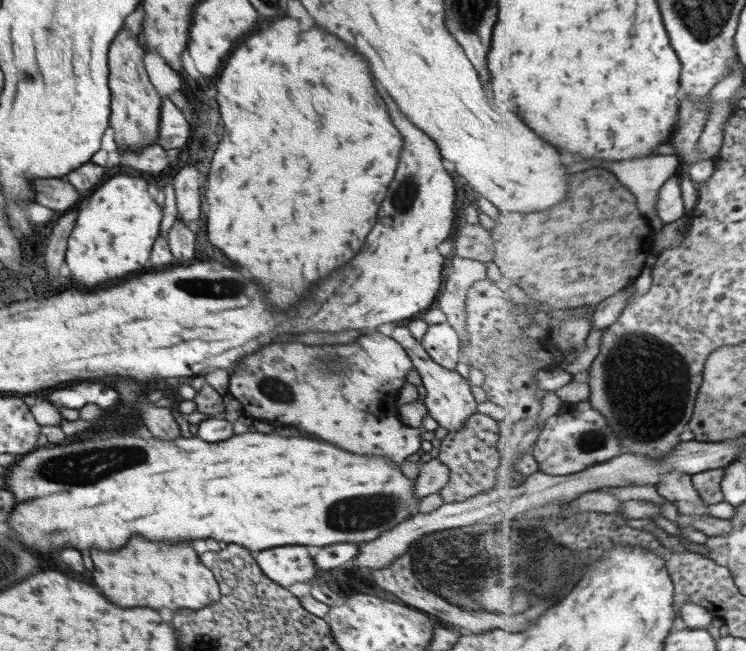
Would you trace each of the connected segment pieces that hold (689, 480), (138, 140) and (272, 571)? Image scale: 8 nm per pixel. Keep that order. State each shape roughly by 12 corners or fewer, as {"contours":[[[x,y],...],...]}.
{"contours":[[[670,470],[657,485],[682,517],[712,517],[692,474]],[[126,26],[109,48],[119,150],[157,144],[162,98]],[[306,546],[262,550],[260,571],[284,588],[314,579]]]}

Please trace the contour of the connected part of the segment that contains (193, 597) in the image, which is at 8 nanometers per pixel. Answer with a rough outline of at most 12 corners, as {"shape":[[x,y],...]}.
{"shape":[[132,536],[92,550],[116,606],[201,610],[221,598],[190,544]]}

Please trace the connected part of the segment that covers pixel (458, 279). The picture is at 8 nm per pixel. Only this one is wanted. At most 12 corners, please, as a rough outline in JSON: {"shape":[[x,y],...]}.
{"shape":[[453,254],[439,309],[466,342],[465,296],[492,267]]}

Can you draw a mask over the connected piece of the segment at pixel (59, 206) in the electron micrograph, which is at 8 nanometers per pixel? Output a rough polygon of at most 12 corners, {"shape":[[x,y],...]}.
{"shape":[[34,178],[35,202],[66,212],[84,193],[64,178]]}

